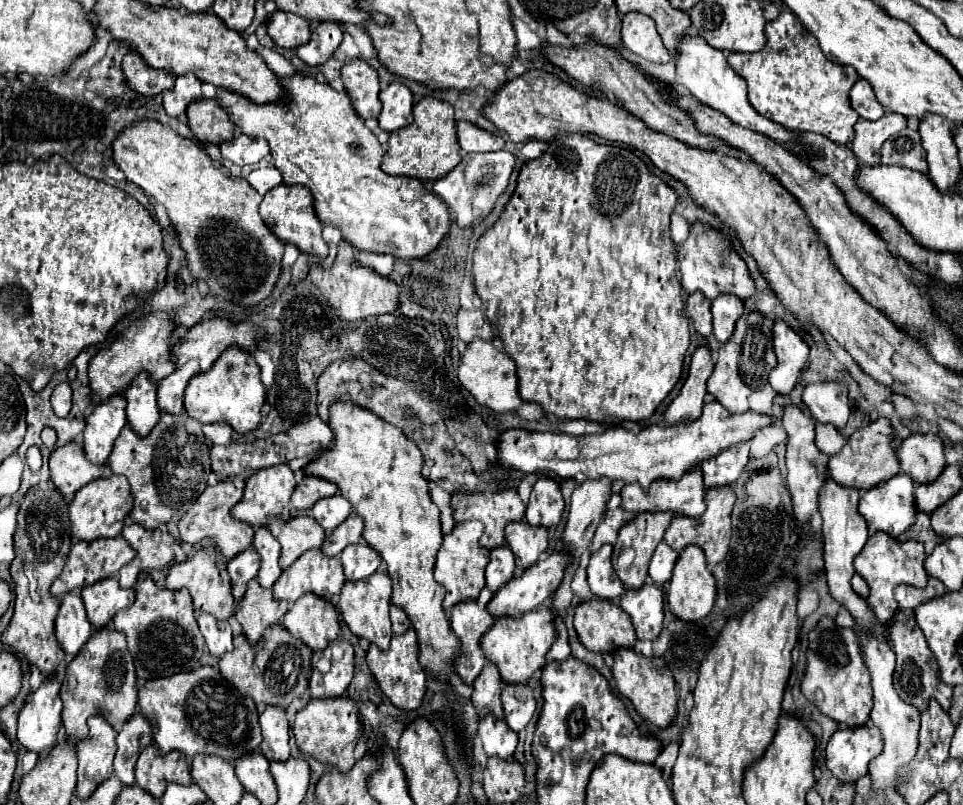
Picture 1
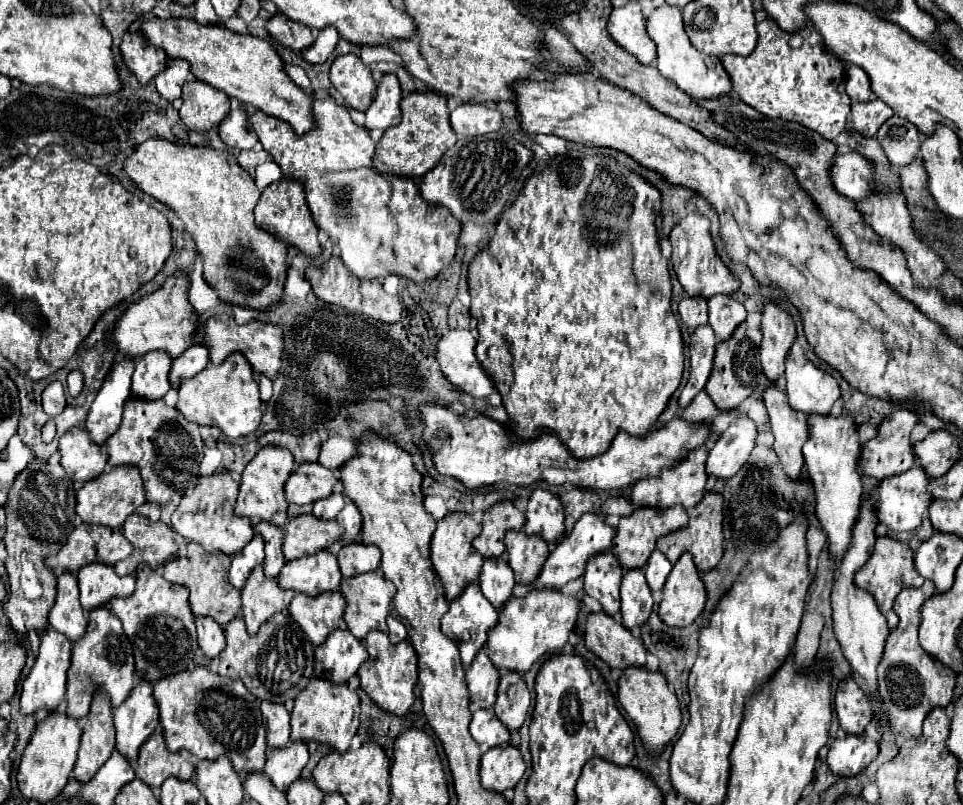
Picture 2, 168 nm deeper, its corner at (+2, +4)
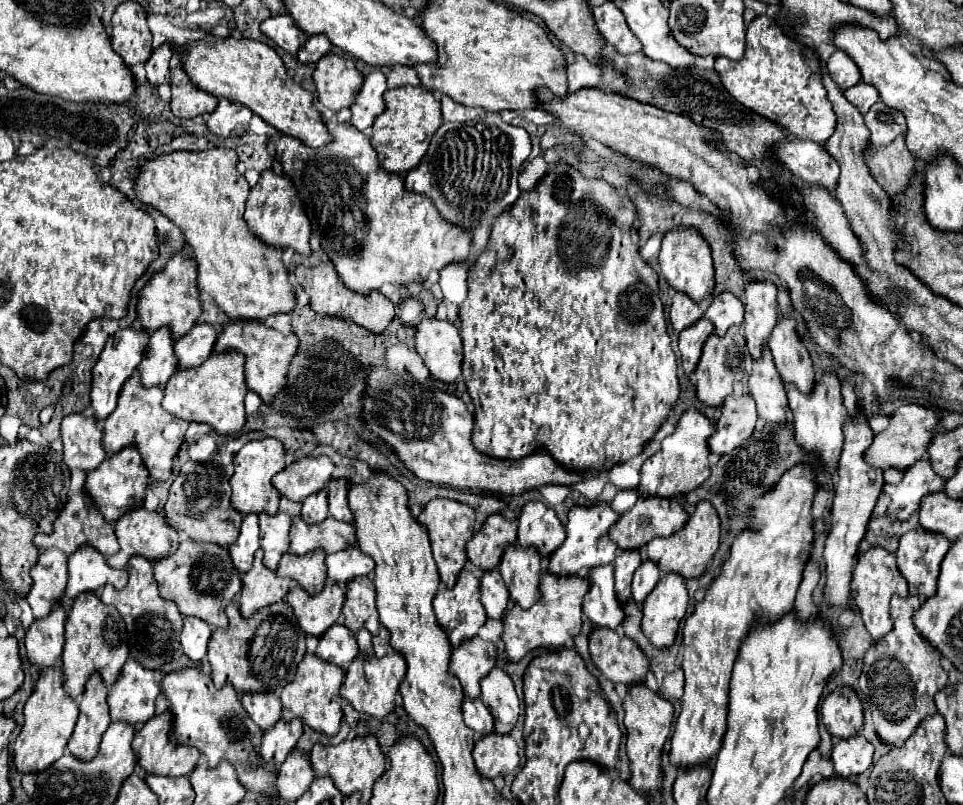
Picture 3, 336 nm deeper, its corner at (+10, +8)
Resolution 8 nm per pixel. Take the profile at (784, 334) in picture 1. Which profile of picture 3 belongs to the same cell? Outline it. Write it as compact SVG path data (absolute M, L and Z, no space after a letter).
M754 280L744 286L744 338L746 338L746 348L752 354L752 358L760 358L762 346L768 344L770 332L776 324L778 318L778 302L776 302L776 286L770 280Z

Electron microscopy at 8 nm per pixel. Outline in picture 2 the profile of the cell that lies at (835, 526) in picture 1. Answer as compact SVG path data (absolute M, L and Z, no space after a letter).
M840 414L840 416L808 416L810 424L810 438L802 446L802 454L806 460L806 468L816 492L816 518L822 524L822 530L828 536L828 550L830 560L838 562L846 554L852 530L856 526L856 518L860 514L862 504L862 484L856 472L856 462L860 454L858 432L854 426L854 418Z

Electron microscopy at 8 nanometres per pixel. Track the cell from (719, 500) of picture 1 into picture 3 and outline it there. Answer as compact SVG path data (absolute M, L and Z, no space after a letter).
M700 502L694 510L694 514L690 516L688 524L672 534L666 540L652 540L646 546L646 558L652 560L662 572L676 572L682 578L698 578L706 566L710 564L714 552L718 550L718 540L720 540L720 520L718 514L714 510L714 506L710 502Z

